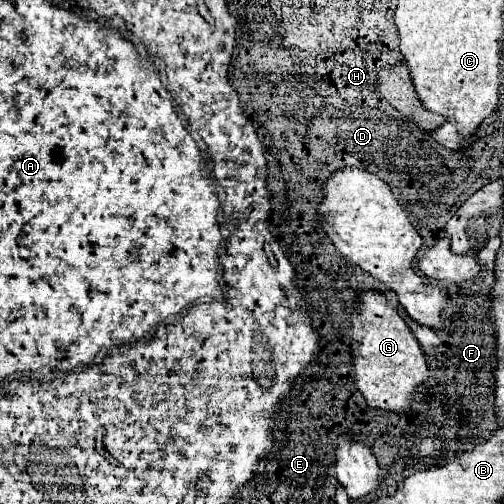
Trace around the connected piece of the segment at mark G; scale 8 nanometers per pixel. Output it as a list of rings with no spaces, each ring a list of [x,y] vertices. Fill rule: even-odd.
[[[361,289],[359,293],[363,295],[359,297],[359,311],[351,317],[355,371],[353,383],[369,407],[379,407],[395,413],[407,411],[415,387],[427,377],[427,361],[423,349],[383,293],[375,289]]]

